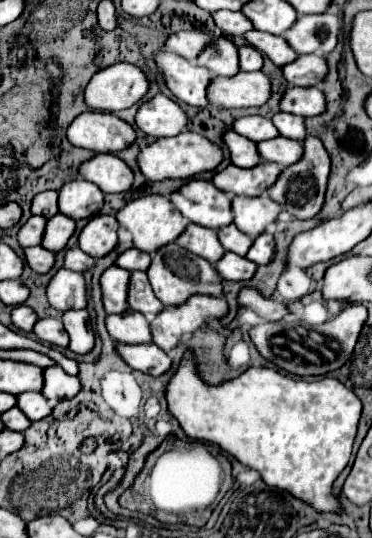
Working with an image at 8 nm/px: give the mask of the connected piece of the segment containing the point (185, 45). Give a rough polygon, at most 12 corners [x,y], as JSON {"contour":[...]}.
{"contour":[[200,31],[168,35],[164,49],[192,61],[210,43]]}

